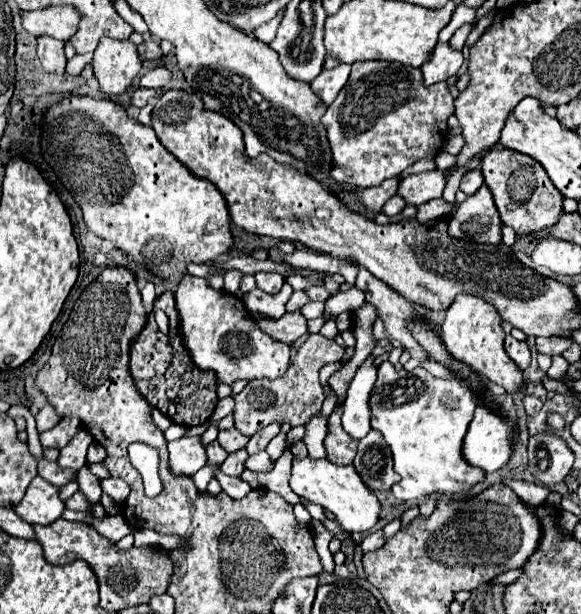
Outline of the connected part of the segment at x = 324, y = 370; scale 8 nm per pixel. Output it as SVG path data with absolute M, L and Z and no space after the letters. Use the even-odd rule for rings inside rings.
M339 361L339 363L335 363L335 365L325 365L322 367L319 372L319 379L322 386L329 387L329 377L331 377L335 371L339 371L345 363L347 363L347 361Z

